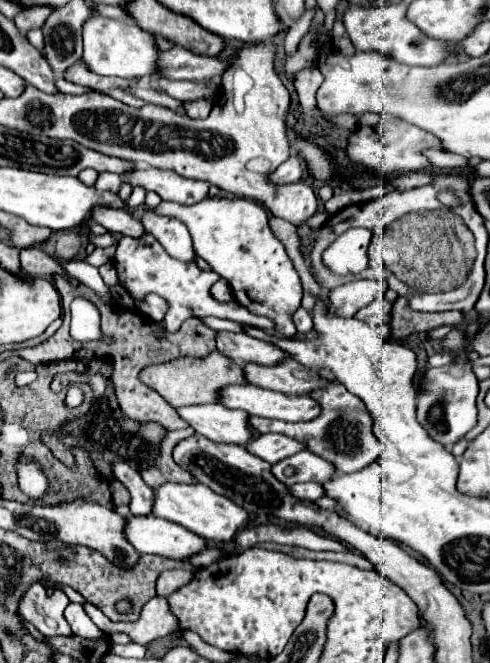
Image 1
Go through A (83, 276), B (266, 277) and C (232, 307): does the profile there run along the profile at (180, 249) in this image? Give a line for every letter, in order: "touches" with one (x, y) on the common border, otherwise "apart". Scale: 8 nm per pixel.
A: apart
B: touches (179, 221)
C: touches (167, 251)

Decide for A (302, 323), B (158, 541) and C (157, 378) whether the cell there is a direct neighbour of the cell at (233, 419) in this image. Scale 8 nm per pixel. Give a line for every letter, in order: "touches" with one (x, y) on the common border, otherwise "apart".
A: apart
B: apart
C: touches (197, 404)

